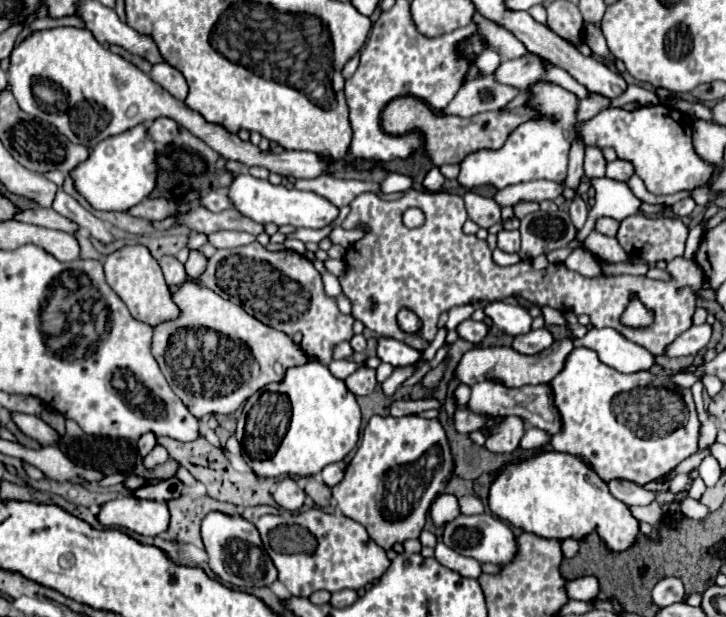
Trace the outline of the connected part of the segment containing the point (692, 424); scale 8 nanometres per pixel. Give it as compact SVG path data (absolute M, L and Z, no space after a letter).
M580 346L568 354L562 372L550 380L550 388L554 394L554 404L562 416L562 432L550 438L552 448L586 458L592 462L594 472L604 482L618 478L634 484L646 484L658 476L664 476L668 470L698 450L700 422L696 416L692 392L690 388L684 388L682 394L682 388L672 384L670 378L654 376L648 370L622 374L600 362L594 350Z

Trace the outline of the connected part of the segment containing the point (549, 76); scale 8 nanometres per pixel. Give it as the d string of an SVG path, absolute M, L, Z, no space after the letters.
M542 62L542 64L544 64L544 72L546 72L546 80L548 80L548 82L554 82L554 84L558 84L558 86L574 92L580 100L588 96L588 90L586 90L580 82L576 82L566 70L562 70L562 68L558 68L558 66L552 66L552 64L548 64L548 62Z

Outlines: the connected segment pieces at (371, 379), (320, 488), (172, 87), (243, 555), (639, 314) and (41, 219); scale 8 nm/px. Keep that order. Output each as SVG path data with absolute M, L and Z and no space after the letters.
M362 366L352 376L348 376L344 382L346 382L348 390L354 392L356 396L366 396L376 388L376 370L368 368L368 366Z
M310 476L304 492L306 492L318 506L322 506L322 508L326 508L326 506L330 504L330 498L332 498L330 488L328 488L322 480L318 480L318 478L312 478L312 476Z
M166 62L154 64L150 78L156 84L160 84L164 90L168 90L172 96L176 96L176 100L184 100L188 96L188 84L186 84L184 76Z
M210 512L200 522L200 536L208 554L208 566L220 578L220 582L238 588L272 586L272 582L276 582L278 572L268 554L262 550L264 546L256 526L246 518L228 516L222 512Z
M632 296L632 300L628 302L628 308L624 310L624 316L620 320L624 326L630 326L630 328L646 328L652 324L654 316L652 316L652 312L648 312L648 308L644 308L644 304L640 300L636 300L636 296Z
M38 206L34 210L22 210L14 218L20 222L28 222L28 224L44 226L44 228L54 228L54 230L62 230L62 232L70 232L70 234L76 234L80 230L80 226L76 222L60 216L52 208L42 208L42 206Z

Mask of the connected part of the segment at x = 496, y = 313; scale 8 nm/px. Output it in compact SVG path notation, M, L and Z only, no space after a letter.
M490 302L484 308L484 314L504 334L518 336L518 334L530 332L532 316L524 308L520 308L520 306L512 306L512 304L506 304L506 302Z

